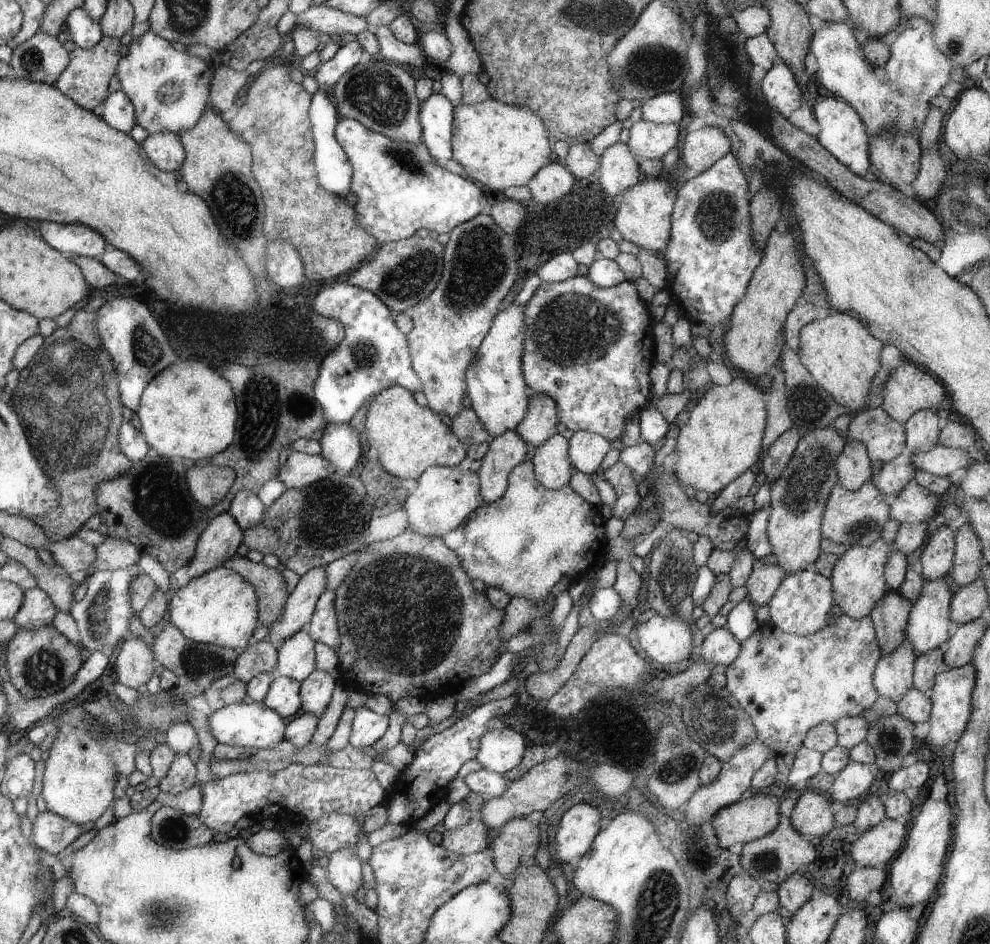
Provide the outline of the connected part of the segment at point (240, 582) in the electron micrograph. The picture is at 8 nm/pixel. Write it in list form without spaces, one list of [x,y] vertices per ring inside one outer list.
[[[219,566],[191,578],[185,588],[175,590],[167,608],[169,622],[171,626],[177,626],[177,630],[189,638],[189,642],[243,652],[249,636],[259,626],[255,594],[257,592],[253,586],[249,586],[249,582],[245,582],[245,578]]]

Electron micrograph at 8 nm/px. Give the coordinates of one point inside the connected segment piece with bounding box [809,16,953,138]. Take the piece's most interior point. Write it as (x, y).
(895, 99)

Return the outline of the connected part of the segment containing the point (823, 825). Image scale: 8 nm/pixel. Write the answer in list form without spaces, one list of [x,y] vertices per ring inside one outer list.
[[[803,790],[803,796],[797,798],[789,814],[793,830],[801,836],[819,838],[833,830],[835,818],[829,812],[829,798],[811,790]]]

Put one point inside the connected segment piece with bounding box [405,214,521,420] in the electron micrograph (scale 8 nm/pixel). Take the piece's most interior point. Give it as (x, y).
(480, 262)

